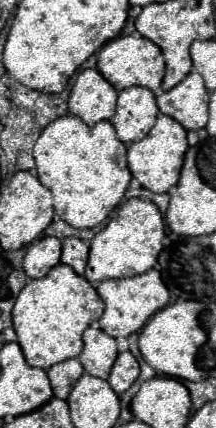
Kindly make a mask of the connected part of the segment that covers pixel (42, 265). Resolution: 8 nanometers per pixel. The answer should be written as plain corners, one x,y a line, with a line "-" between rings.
41,236
37,238
25,258
23,258
23,270
29,278
43,278
49,268
57,266
61,260
61,240
53,236

